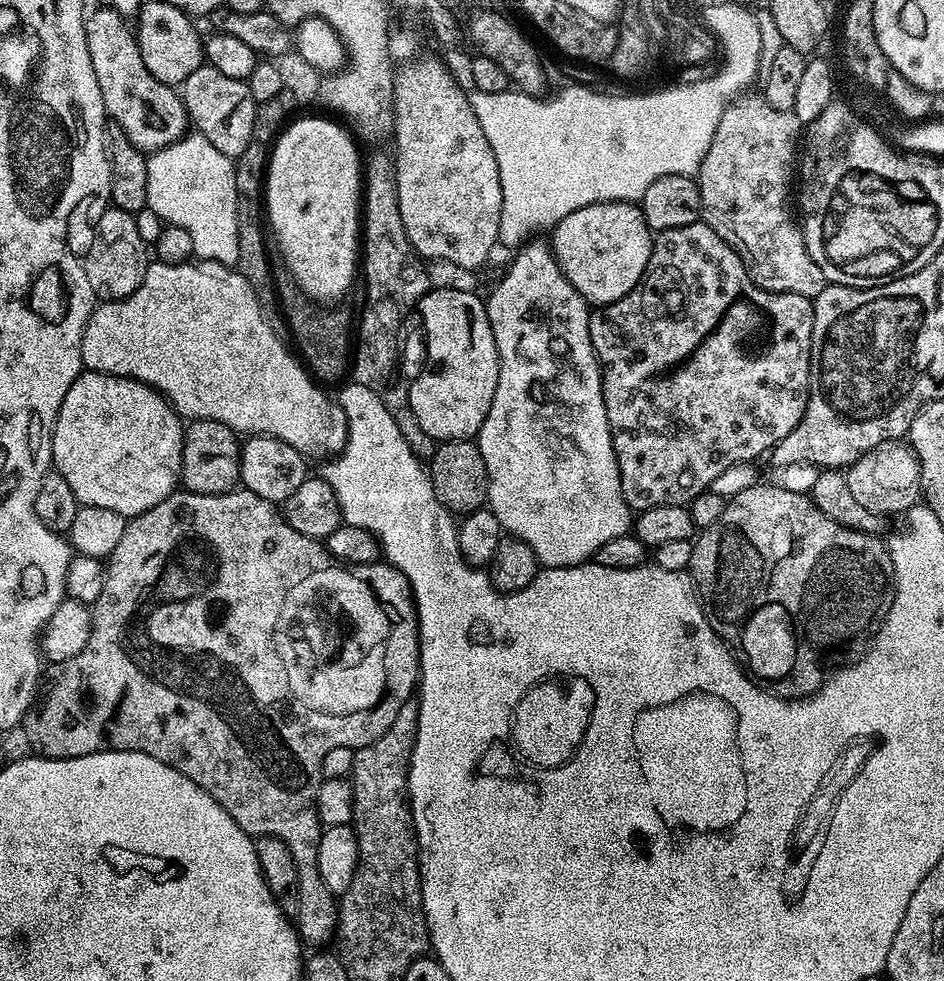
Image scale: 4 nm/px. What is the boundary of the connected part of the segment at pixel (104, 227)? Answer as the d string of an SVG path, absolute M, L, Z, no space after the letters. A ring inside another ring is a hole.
M105 208L96 224L96 240L88 255L88 268L94 273L92 284L99 297L106 302L128 297L142 284L149 263L148 245L142 242L141 235L138 234L135 215L121 208Z

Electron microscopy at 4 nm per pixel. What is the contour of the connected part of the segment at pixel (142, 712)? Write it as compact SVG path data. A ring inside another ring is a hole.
M177 490L162 502L158 502L158 506L154 506L150 510L143 512L142 515L131 517L128 520L122 539L118 541L118 546L114 546L111 556L107 557L104 581L102 582L102 594L98 594L96 603L91 605L91 610L92 629L86 646L82 650L78 650L78 654L74 654L74 658L66 658L61 664L52 664L49 667L49 672L47 669L46 683L37 691L32 705L28 707L28 712L24 716L22 733L24 732L29 746L32 747L29 749L35 755L46 757L47 760L78 758L95 752L141 752L158 758L158 762L162 762L166 766L177 768L183 776L190 778L190 782L194 782L199 788L206 790L206 794L213 796L222 806L222 810L226 810L226 814L230 814L230 818L234 818L234 822L238 822L238 826L242 826L242 830L247 836L253 838L273 836L276 839L284 840L285 846L289 848L290 854L293 856L293 864L297 872L294 927L305 945L331 945L328 943L331 940L333 943L334 933L338 928L338 900L330 890L326 890L326 882L322 882L322 874L318 874L318 850L316 849L322 831L322 825L316 813L316 795L322 783L322 758L326 758L326 754L329 750L334 750L334 746L346 746L355 750L364 748L367 744L372 744L378 738L382 738L382 734L386 734L386 730L390 730L394 718L398 718L398 710L402 710L402 706L409 703L417 691L420 678L420 627L416 621L416 603L412 601L412 586L408 583L408 579L397 568L393 568L387 562L353 564L351 566L340 563L340 561L334 559L321 541L306 538L306 534L298 534L298 530L294 530L294 526L290 526L290 522L284 520L283 511L277 505L272 504L266 498L258 498L258 494L253 492L233 490L223 492L217 496L207 496L197 492Z

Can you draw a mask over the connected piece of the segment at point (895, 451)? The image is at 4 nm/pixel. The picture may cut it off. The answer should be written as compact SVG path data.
M904 442L883 444L858 458L846 469L848 489L854 494L858 506L875 514L891 518L907 513L909 508L916 507L921 499L920 463L911 447Z

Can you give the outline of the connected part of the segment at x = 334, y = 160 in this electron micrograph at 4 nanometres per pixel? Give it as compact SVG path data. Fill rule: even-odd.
M308 116L305 120L296 120L292 125L289 126L288 129L285 130L284 133L281 131L279 135L275 137L274 143L276 142L276 149L272 148L270 152L270 159L266 164L266 220L269 224L272 223L272 232L276 235L276 244L280 247L280 252L284 255L284 260L282 260L283 265L288 269L288 272L291 276L295 278L298 282L298 286L301 290L304 291L310 299L315 300L317 302L340 302L340 299L343 298L344 295L347 294L348 291L352 288L352 283L357 283L358 280L358 257L362 252L362 156L360 160L360 156L356 153L356 144L351 140L350 137L347 136L346 133L343 132L342 129L339 128L338 125L335 124L332 120L323 120L320 116Z

